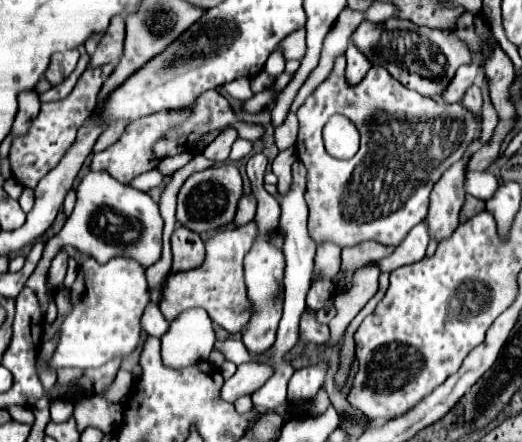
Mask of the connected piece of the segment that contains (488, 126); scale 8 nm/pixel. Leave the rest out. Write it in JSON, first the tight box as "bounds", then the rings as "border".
{"bounds":[481,75,498,144],"border":[[[484,75],[482,79],[482,95],[483,95],[483,109],[482,109],[482,129],[481,129],[481,142],[482,144],[487,143],[493,134],[493,131],[498,123],[498,115],[493,108],[491,100],[488,94],[488,79]]]}

